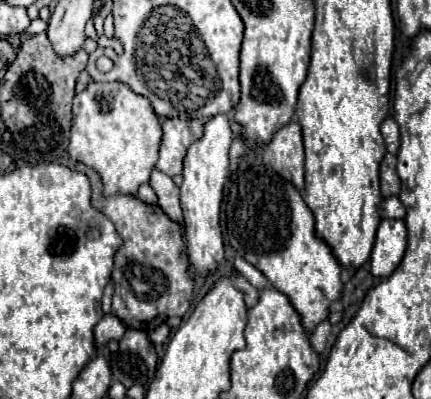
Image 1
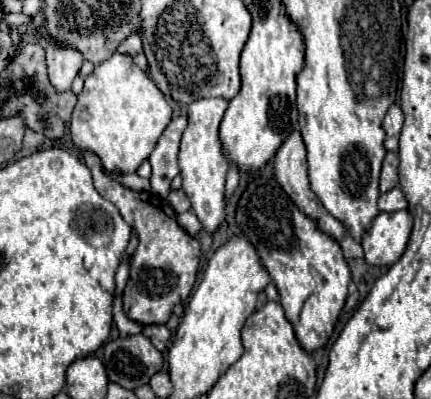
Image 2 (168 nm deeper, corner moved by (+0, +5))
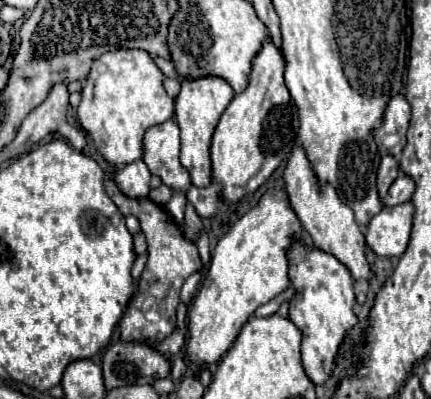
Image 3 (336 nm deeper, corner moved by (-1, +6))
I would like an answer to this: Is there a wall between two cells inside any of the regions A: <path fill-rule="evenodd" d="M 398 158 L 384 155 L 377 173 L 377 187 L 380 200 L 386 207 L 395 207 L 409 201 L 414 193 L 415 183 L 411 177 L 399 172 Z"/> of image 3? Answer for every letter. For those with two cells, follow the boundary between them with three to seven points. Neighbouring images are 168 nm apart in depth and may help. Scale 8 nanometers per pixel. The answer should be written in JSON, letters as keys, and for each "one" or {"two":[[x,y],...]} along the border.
{"A":{"two":[[400,173],[390,184],[382,199]]}}

